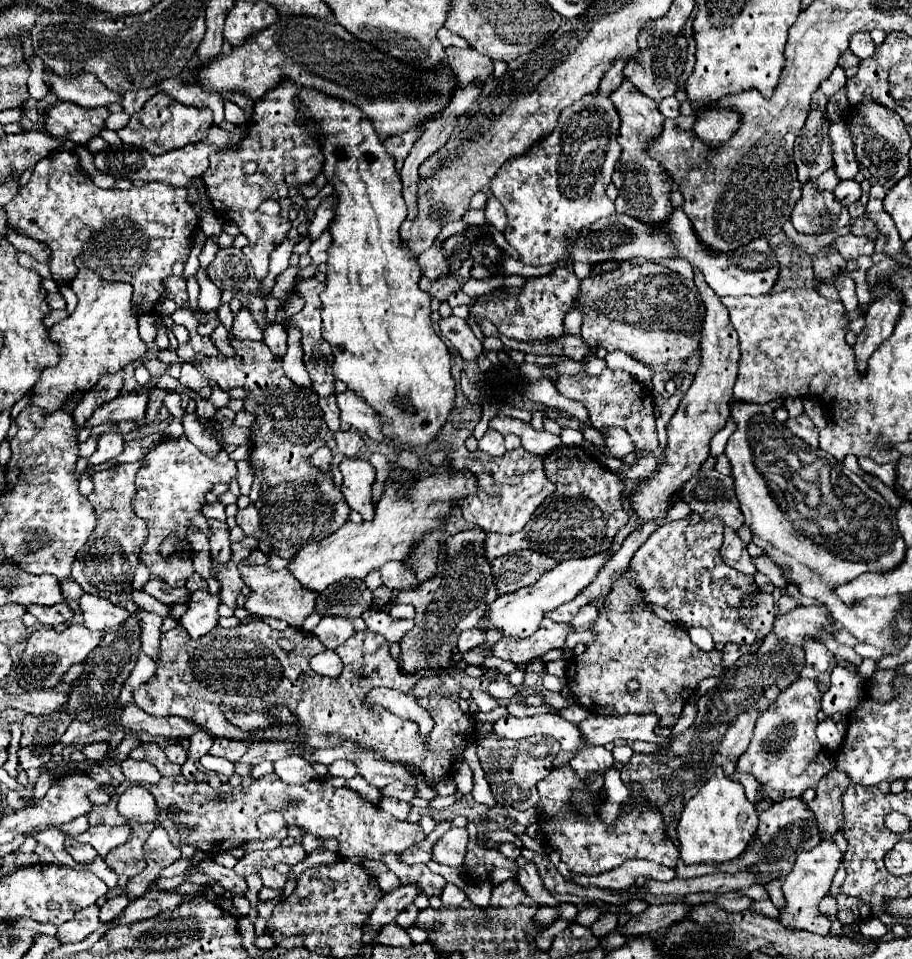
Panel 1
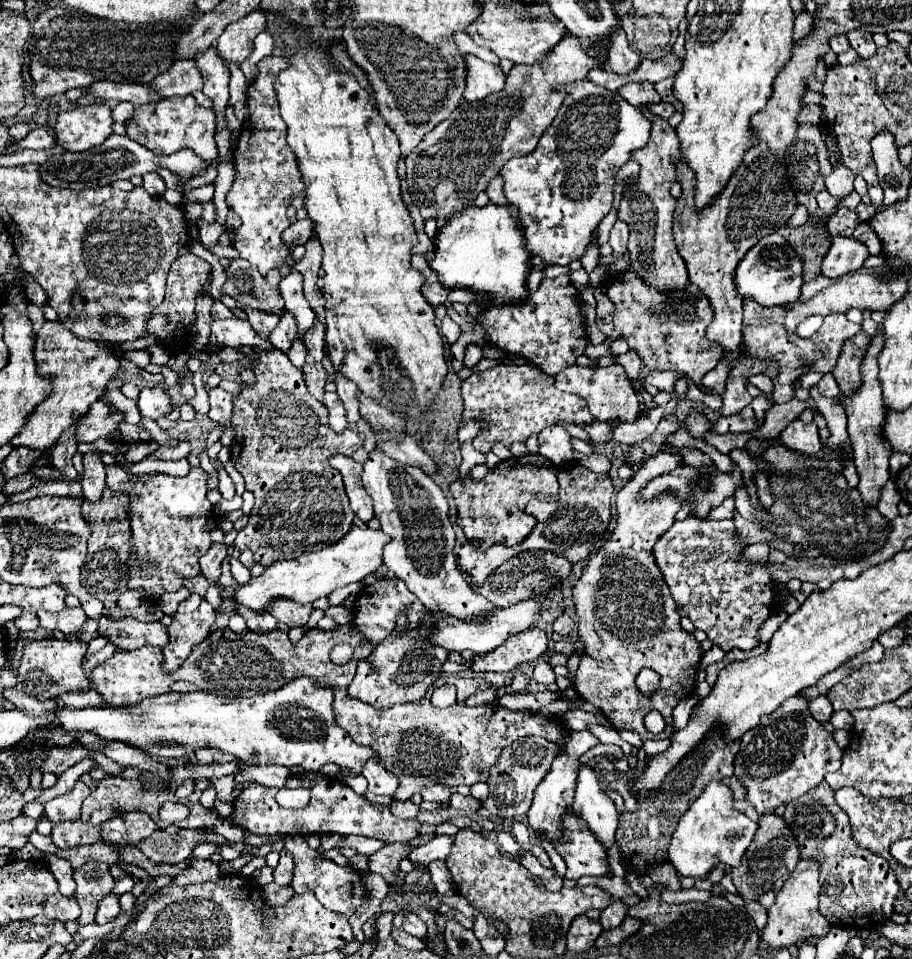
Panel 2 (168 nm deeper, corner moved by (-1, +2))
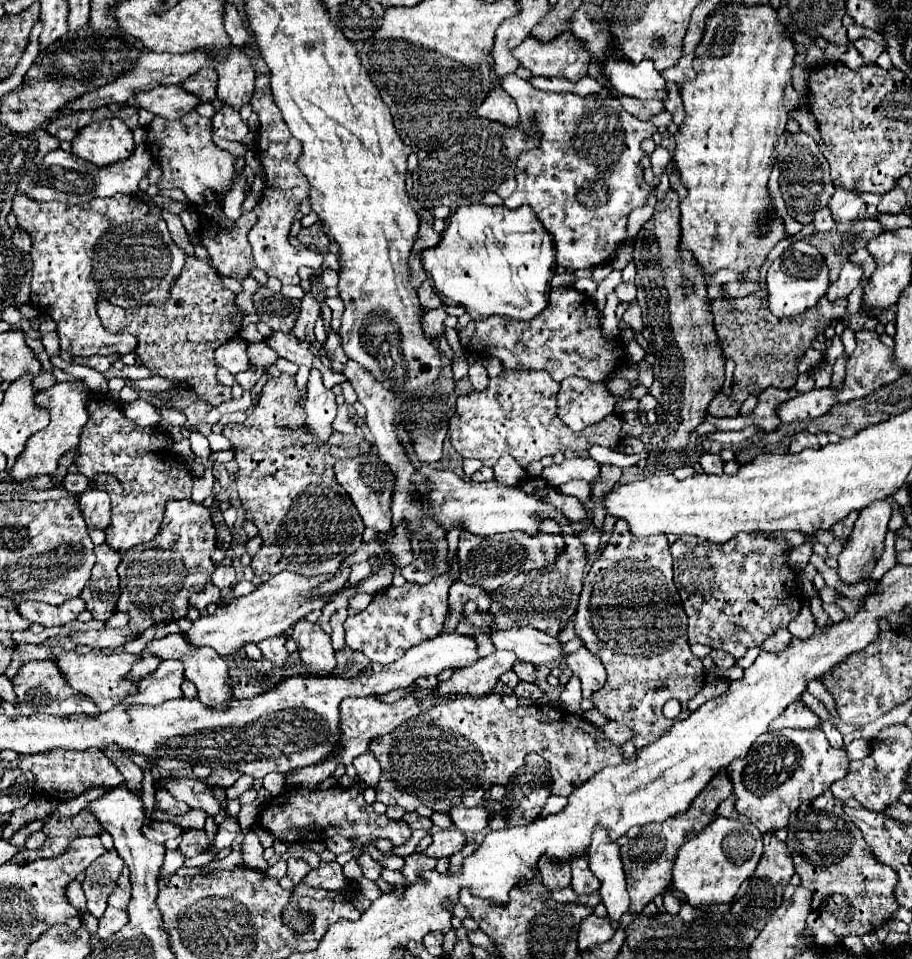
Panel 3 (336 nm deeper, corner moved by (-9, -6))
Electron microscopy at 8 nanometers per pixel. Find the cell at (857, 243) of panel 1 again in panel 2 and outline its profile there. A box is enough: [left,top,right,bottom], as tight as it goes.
[822,237,868,277]

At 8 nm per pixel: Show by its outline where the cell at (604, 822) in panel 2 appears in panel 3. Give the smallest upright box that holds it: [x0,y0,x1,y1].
[588,827,630,921]

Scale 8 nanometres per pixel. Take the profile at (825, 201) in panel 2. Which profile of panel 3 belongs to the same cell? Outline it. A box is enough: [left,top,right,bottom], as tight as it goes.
[812,207,836,233]

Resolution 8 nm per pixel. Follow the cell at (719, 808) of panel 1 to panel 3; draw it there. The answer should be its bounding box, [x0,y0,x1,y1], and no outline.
[672,817,762,907]

